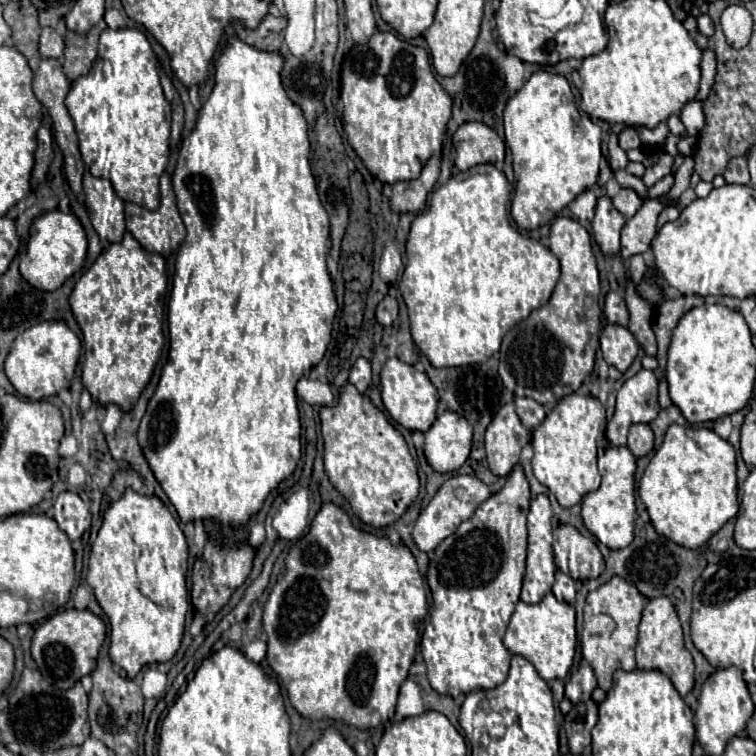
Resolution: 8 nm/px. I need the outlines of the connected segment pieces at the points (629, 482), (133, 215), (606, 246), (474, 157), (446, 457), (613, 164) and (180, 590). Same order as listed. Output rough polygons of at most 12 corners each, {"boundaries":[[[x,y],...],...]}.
{"boundaries":[[[626,446],[598,457],[600,488],[582,522],[610,550],[634,530],[636,458]],[[170,176],[160,208],[126,204],[126,228],[146,252],[164,258],[186,238]],[[608,196],[596,204],[594,240],[606,256],[620,254],[626,218]],[[480,122],[462,124],[454,138],[460,172],[496,164],[500,136]],[[442,412],[426,432],[424,456],[456,472],[470,456],[472,426]],[[610,134],[608,158],[612,170],[624,169],[627,153],[618,146],[618,134]],[[112,502],[88,584],[128,678],[168,662],[188,544],[164,502]]]}

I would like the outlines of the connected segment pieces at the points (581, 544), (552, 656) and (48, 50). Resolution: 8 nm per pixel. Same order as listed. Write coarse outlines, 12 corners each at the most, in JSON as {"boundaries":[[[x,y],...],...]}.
{"boundaries":[[[574,526],[554,530],[554,562],[574,580],[598,578],[604,558]],[[516,604],[504,646],[550,680],[576,652],[574,606]],[[42,28],[42,58],[62,58],[64,38],[54,28]]]}

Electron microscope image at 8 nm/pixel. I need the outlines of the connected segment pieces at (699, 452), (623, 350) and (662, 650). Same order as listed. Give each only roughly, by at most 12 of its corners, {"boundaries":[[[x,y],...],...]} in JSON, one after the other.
{"boundaries":[[[672,424],[640,480],[658,534],[700,548],[738,514],[734,448]],[[608,324],[600,334],[604,360],[626,372],[640,346],[632,332]],[[664,596],[642,612],[636,664],[660,670],[682,698],[694,686],[676,610]]]}

